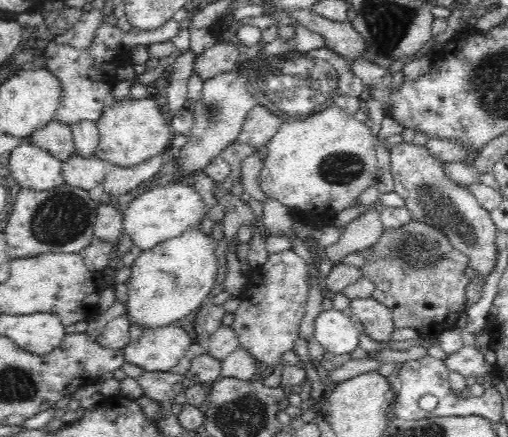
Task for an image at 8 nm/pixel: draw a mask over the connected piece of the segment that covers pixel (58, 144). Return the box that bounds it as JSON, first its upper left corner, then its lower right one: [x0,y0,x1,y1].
[23,120,75,162]

